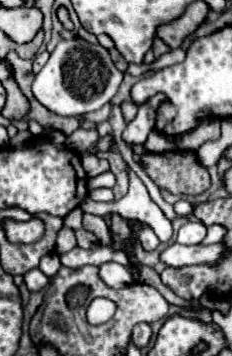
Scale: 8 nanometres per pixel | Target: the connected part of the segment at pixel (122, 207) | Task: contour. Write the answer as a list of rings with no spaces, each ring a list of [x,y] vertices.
[[[130,170],[130,190],[128,190],[128,194],[124,198],[108,202],[108,204],[84,198],[80,208],[84,212],[98,214],[98,216],[106,216],[110,212],[110,214],[120,214],[122,218],[128,218],[128,220],[130,218],[140,220],[142,224],[150,226],[161,242],[170,239],[174,234],[172,222],[152,202],[152,198],[146,192],[146,186],[142,184],[142,180],[132,170]]]

